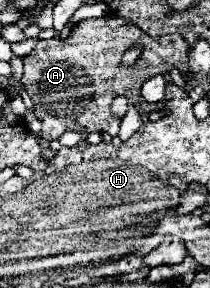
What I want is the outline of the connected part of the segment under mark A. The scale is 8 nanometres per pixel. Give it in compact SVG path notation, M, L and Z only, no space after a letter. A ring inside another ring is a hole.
M85 19L79 21L69 35L67 43L59 39L39 41L35 49L23 57L25 73L23 87L33 101L33 109L37 119L43 123L41 137L45 141L59 139L65 131L75 133L108 133L112 137L118 135L121 119L111 113L111 103L117 95L129 99L133 107L139 109L141 85L155 75L165 75L171 67L177 67L184 78L189 74L187 63L189 46L185 39L175 33L153 39L145 35L135 25L125 25L121 29L111 29L107 19ZM133 43L143 43L141 59L133 67L123 67L121 57ZM179 61L179 63L177 63ZM186 69L186 74L185 71ZM111 119L111 121L109 121Z

